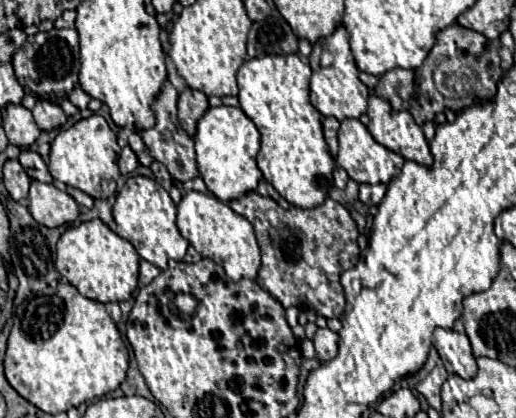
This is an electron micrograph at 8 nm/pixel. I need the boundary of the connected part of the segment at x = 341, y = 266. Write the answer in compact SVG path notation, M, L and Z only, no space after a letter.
M249 192L229 202L229 206L255 228L263 262L257 274L261 288L281 302L283 308L307 306L323 318L339 318L343 314L345 298L339 276L359 260L357 224L345 206L333 198L325 198L325 202L315 208L291 206L283 210L273 198L265 198L257 192Z

